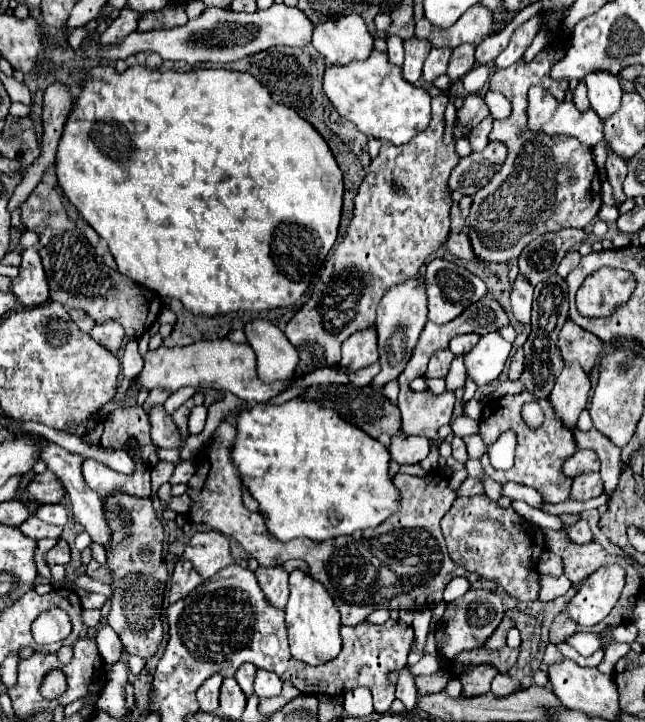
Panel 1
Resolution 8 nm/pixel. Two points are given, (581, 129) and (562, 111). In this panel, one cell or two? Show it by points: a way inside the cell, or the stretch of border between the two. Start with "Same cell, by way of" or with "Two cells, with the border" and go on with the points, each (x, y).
Same cell, by way of (568, 124)

